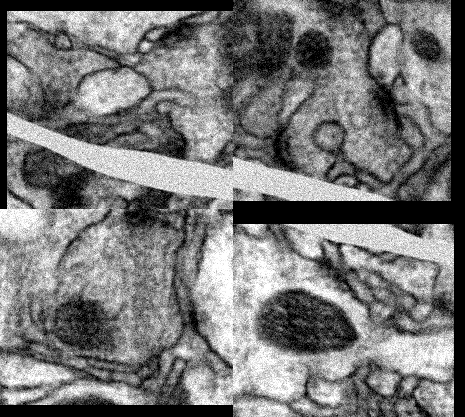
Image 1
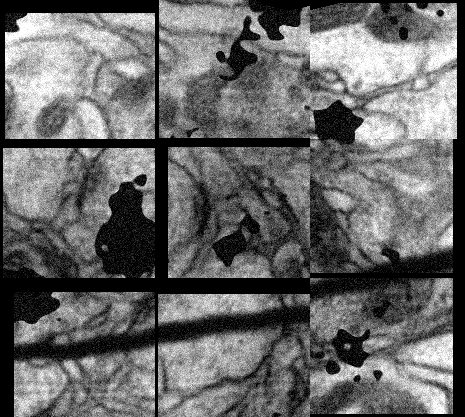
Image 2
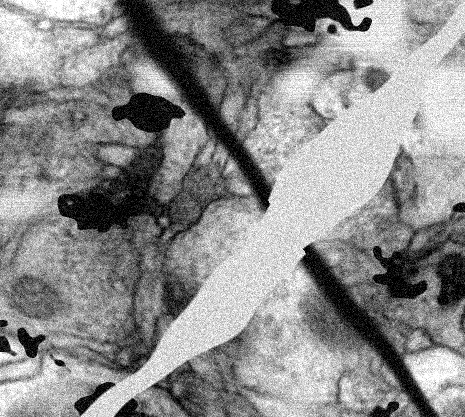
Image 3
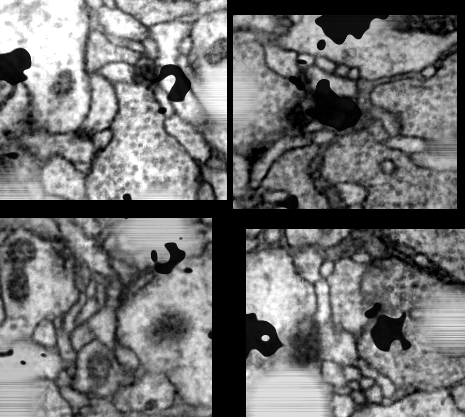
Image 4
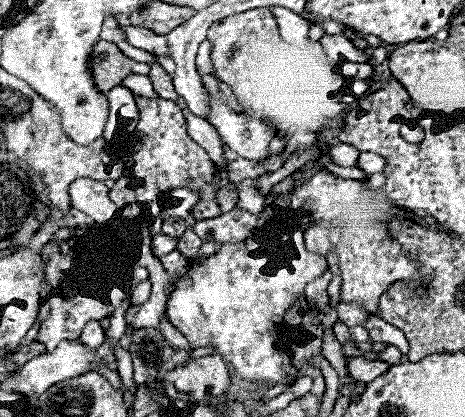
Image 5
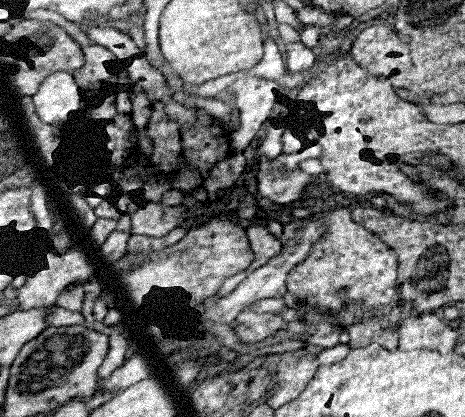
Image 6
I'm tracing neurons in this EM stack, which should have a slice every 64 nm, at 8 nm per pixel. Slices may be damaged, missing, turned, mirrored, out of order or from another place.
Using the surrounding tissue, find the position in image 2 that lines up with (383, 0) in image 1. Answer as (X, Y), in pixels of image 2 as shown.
(91, 73)

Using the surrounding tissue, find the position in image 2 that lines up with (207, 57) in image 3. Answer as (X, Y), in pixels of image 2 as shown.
(201, 85)

